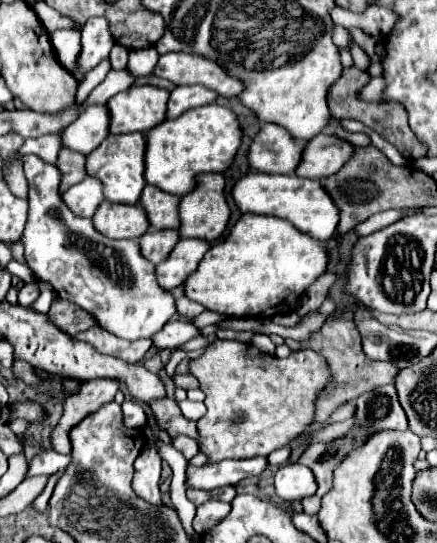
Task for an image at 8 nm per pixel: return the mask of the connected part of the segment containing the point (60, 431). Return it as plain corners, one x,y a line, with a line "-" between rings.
90,379
90,381
82,383
78,395
64,399
64,403
62,403
64,415
52,431
52,445
58,453
64,453
64,455
70,453
70,449
72,449
70,439
68,439
70,429
78,421
82,421
88,413
94,413
96,409
100,409
100,405
112,401
118,387
120,387
120,381

